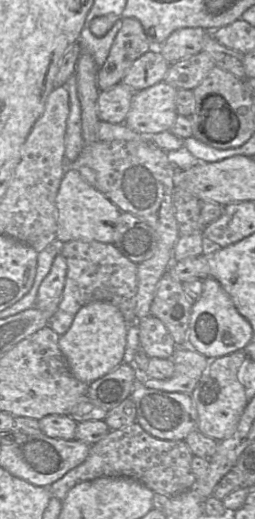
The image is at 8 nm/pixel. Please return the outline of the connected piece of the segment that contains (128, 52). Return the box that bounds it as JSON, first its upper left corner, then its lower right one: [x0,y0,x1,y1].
[98,17,153,91]

